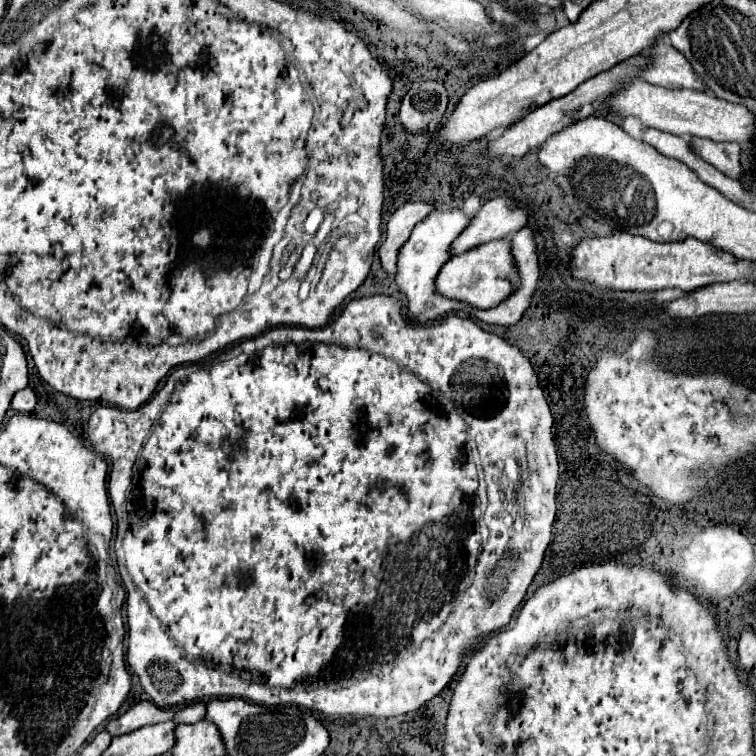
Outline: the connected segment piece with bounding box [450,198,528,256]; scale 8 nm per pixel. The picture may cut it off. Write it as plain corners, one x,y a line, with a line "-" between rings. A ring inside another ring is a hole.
494,198
486,202
464,232
452,242
450,256
460,256
480,244
492,240
510,240
520,228
526,226
528,212
518,208
508,198

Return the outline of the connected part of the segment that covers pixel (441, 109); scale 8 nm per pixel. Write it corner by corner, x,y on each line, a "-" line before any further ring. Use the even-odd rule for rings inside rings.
420,82
402,98
400,122
410,132
424,132
430,122
440,122
444,118
446,106
448,94
442,82

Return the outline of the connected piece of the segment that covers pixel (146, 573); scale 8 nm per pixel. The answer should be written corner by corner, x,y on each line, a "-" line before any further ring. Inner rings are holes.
392,296
354,299
346,304
346,308
336,320
320,328
272,328
260,334
258,338
244,340
244,344
246,342
248,348
244,348
240,342
230,350
232,354
240,356
224,356
224,350
220,350
202,358
200,368
192,368
192,372
188,372
184,380
180,380
182,368
174,370
166,378
162,388
152,396
152,400
142,404
138,410
102,406
88,420
88,438
94,450
112,458
108,494
114,512
118,516
116,520
120,520
120,538
115,541
114,550
118,570
126,589
127,664
130,664
130,668
136,672
146,694
150,694
152,700
162,708
222,696
222,698
244,698
266,706
298,704
310,710
324,712
328,716
356,714
356,716
388,718
414,712
424,702
432,700
436,694
442,692
442,688
458,672
464,656
474,648
474,644
482,640
482,636
498,628
504,628
510,622
516,606
522,602
526,588
530,586
534,574
542,564
544,550
550,544
552,522
557,510
558,454
552,440
554,420
548,402
544,398
544,392
538,384
538,378
532,370
532,364
528,362
528,358
520,354
516,346
504,342
496,334
484,332
472,320
458,318
456,314
450,314
430,325
418,322
414,324
402,316
402,302
398,302
-
280,340
324,342
324,344
280,344
-
252,344
258,344
258,348
256,352
252,352
252,356
248,356
250,350
254,348
-
455,400
458,400
456,406
460,406
460,400
464,400
464,409
454,408
452,401
-
506,464
519,466
520,489
517,491
507,490
-
477,501
484,508
481,517
-
442,514
452,514
454,518
452,530
448,530
452,518
448,516
442,518
446,520
442,522
446,534
450,532
456,536
456,530
460,528
458,534
460,540
456,544
454,542
448,544
444,536
438,538
428,532
432,520
440,520
-
512,520
517,520
516,528
512,528
-
468,536
474,538
472,544
474,550
472,546
466,548
464,544
-
508,548
516,548
516,552
520,552
520,560
500,562
500,552
508,552

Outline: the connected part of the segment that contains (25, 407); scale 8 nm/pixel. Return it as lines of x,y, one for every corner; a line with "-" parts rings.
24,388
24,390
16,392
14,398
12,398
12,408
16,412
26,412
28,414
28,412
34,410
34,406
36,406
36,396
30,388

